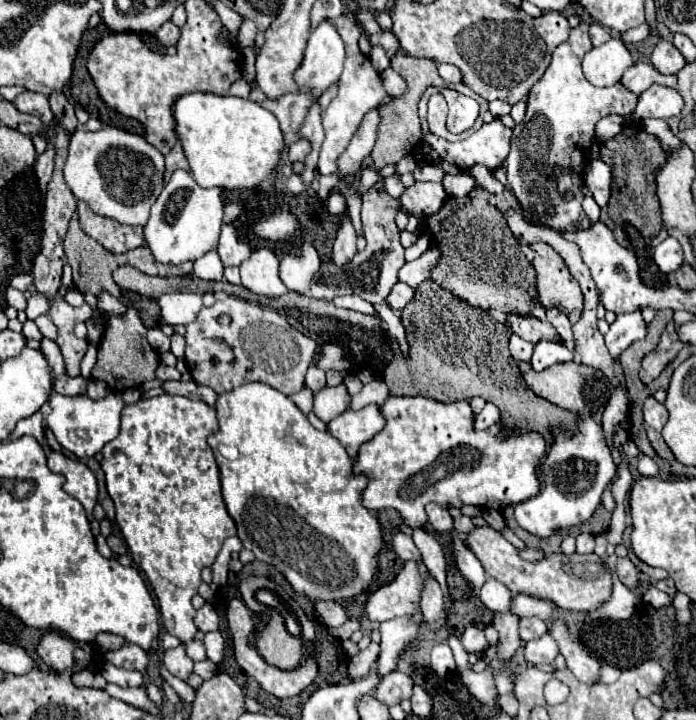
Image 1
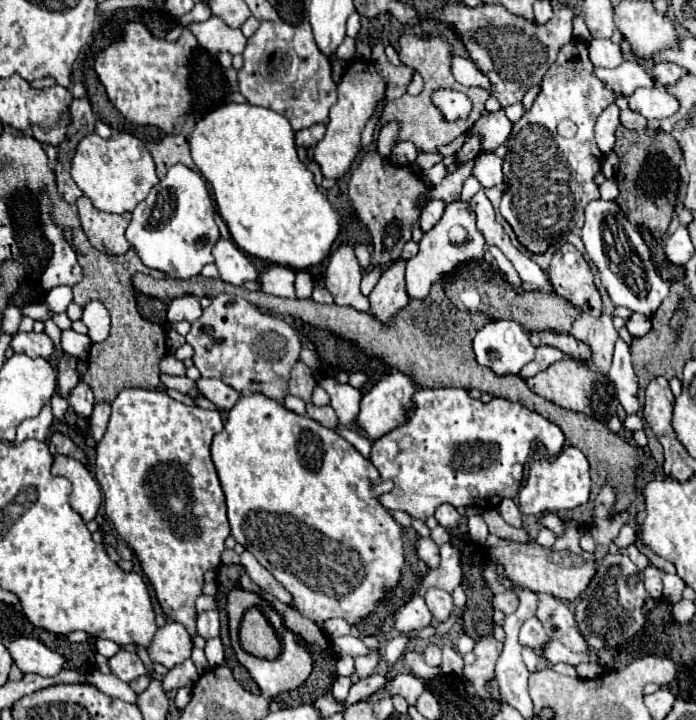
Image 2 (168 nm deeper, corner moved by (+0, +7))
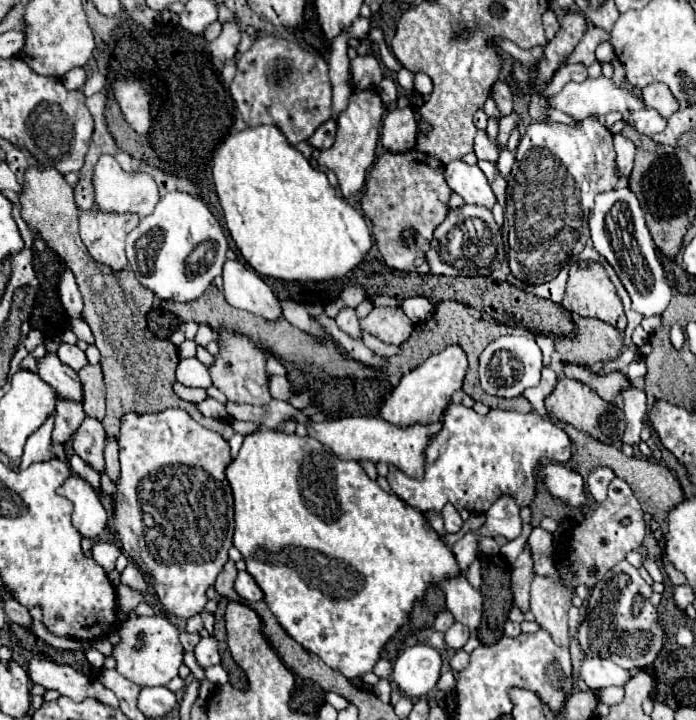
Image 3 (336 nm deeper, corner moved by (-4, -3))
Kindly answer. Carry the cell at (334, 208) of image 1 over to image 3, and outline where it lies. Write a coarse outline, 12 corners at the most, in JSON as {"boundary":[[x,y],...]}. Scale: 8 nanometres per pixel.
{"boundary":[[411,106],[393,108],[383,120],[381,142],[389,152],[415,146]]}

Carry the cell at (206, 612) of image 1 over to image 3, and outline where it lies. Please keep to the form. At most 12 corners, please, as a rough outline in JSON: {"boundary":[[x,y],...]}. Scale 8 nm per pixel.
{"boundary":[[213,636],[201,638],[193,650],[197,664],[209,668],[221,662]]}

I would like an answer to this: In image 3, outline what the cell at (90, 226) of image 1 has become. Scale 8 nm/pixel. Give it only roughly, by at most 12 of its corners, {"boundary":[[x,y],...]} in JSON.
{"boundary":[[85,210],[81,240],[97,262],[127,268],[125,236],[135,216]]}

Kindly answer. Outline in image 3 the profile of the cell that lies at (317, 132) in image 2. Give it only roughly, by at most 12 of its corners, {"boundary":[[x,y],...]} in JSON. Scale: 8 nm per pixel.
{"boundary":[[337,120],[323,122],[309,138],[313,148],[327,150],[335,142]]}

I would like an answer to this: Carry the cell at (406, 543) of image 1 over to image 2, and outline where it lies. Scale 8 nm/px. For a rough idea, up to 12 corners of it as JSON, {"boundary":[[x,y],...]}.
{"boundary":[[419,536],[415,552],[431,568],[439,564],[439,546]]}

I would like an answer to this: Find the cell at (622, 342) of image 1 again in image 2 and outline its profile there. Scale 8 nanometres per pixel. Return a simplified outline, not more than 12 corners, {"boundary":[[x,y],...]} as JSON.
{"boundary":[[615,342],[609,378],[625,412],[635,414],[639,384],[629,346]]}

